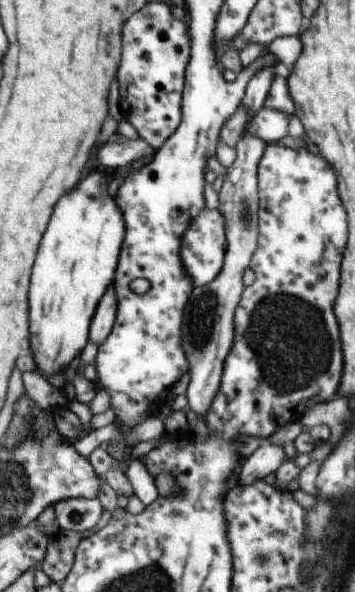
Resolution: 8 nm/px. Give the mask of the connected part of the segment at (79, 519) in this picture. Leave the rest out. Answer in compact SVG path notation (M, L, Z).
M97 498L65 499L52 506L54 517L62 530L85 532L101 520L101 502Z

